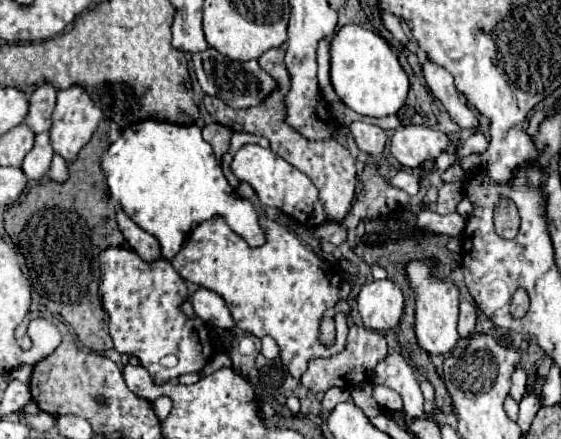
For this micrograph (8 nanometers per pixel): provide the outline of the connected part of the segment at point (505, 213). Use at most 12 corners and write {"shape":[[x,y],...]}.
{"shape":[[500,201],[494,226],[504,239],[516,237],[520,217],[516,205]]}

